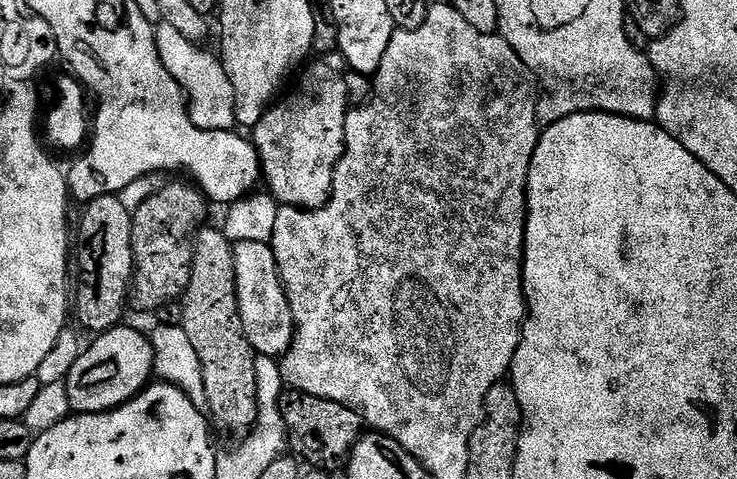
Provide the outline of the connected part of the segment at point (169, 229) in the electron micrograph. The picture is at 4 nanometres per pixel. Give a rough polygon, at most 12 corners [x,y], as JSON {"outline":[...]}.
{"outline":[[157,187],[132,213],[131,307],[156,312],[190,286],[209,201]]}

